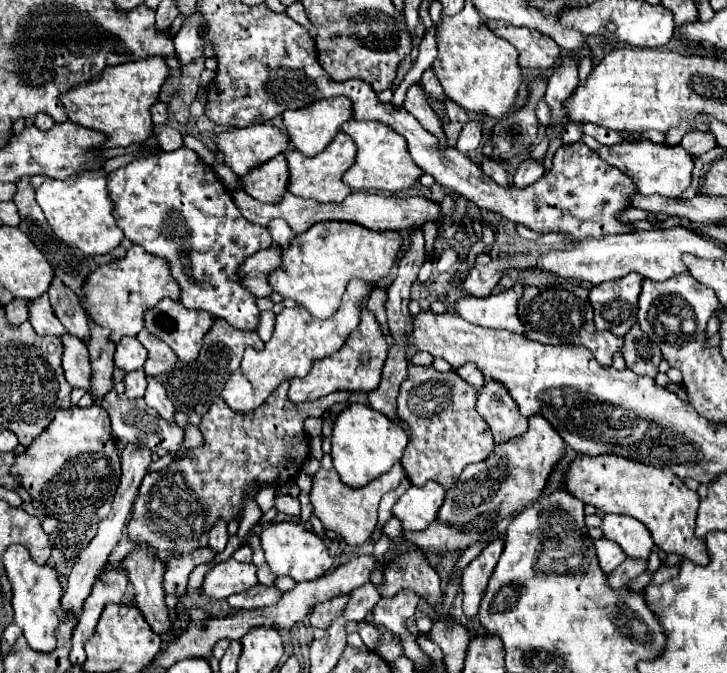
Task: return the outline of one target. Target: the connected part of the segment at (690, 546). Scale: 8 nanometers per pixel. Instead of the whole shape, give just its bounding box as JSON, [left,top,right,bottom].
[562,454,708,566]

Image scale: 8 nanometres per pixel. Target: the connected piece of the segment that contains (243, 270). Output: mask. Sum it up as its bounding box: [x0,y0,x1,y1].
[240,246,280,298]

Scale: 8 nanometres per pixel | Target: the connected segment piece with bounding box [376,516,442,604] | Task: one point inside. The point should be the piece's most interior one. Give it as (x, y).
(409, 568)

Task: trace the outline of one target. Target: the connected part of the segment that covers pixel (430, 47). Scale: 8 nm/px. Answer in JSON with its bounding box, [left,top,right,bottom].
[398,27,437,104]

